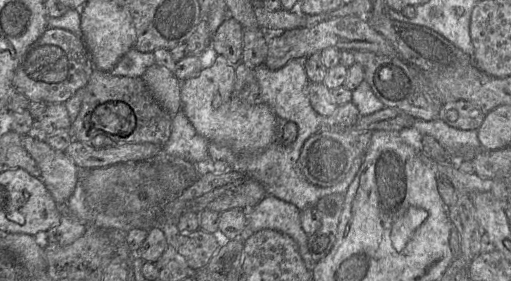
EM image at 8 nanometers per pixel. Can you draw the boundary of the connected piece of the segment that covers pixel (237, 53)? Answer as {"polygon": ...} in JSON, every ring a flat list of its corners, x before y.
{"polygon":[[228,18,218,27,216,33,212,36,211,45,213,50,218,54,224,56,227,61,235,66,242,59,243,51,243,27,234,18]]}

